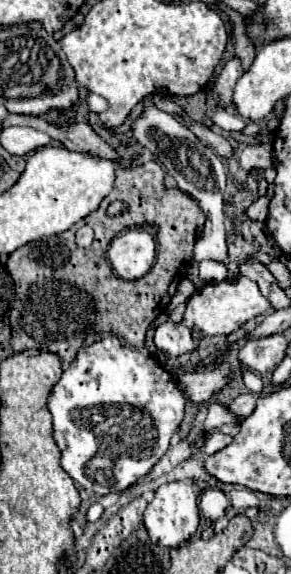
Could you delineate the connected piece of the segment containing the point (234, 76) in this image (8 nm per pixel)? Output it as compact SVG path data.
M231 59L223 69L221 75L217 77L217 83L211 87L209 97L207 97L207 107L231 107L233 105L233 89L237 79L243 75L241 59Z

